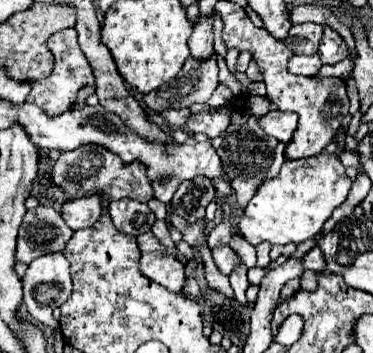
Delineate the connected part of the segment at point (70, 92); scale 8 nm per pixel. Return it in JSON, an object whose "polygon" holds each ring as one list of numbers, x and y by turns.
{"polygon":[[72,27,72,29,64,29,64,31,60,31,60,33,54,33,54,37,50,37,48,45,50,45,50,51,54,53,54,57,56,57,54,73,52,73,50,77,42,79,42,81,34,81,34,83,32,83,32,91,30,91,30,95,26,97,26,101,42,107,46,115,54,117,54,115,64,113,66,109,72,109,72,105,74,105,74,101,76,101,78,89,82,89,84,85,94,85,94,73,92,73,90,63,86,61,84,53,82,53,80,45,78,45,74,27]]}

